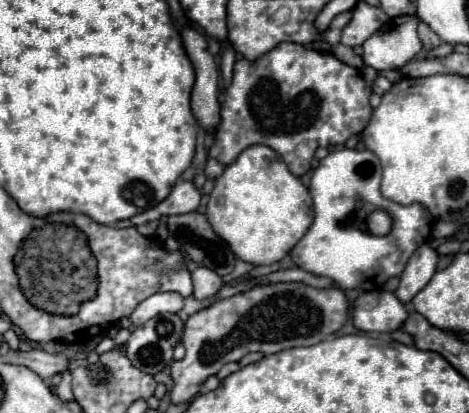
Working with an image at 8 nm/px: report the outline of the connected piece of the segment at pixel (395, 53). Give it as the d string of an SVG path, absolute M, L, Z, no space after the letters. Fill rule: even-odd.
M399 16L391 18L377 34L365 40L363 60L365 66L383 70L399 70L405 62L415 58L423 44L417 36L417 16Z

